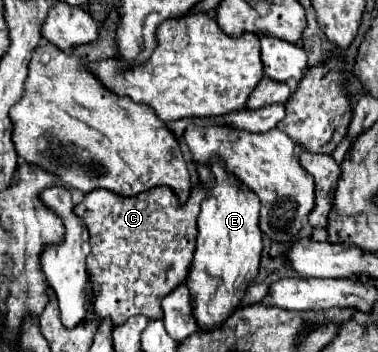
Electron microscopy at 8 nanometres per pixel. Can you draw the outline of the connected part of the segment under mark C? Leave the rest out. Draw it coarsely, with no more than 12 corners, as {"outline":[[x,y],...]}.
{"outline":[[194,186],[92,190],[74,206],[94,312],[162,318],[188,276]]}

